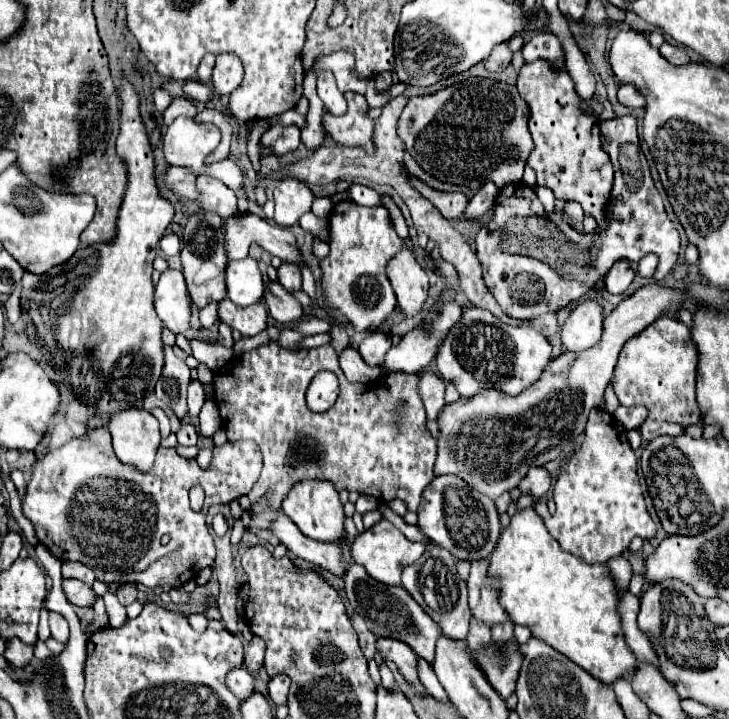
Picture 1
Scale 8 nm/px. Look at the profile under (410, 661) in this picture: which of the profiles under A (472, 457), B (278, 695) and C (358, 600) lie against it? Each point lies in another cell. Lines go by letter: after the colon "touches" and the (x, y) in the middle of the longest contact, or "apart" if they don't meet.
A: apart
B: apart
C: touches (402, 642)

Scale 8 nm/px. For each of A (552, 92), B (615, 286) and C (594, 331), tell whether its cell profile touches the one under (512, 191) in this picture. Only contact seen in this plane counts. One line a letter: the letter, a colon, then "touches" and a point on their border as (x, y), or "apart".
A: touches (612, 170)
B: touches (619, 260)
C: touches (579, 302)

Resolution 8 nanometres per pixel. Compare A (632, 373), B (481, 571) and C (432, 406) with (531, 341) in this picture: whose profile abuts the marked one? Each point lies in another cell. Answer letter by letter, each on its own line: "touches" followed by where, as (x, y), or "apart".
A: apart
B: apart
C: touches (441, 378)

